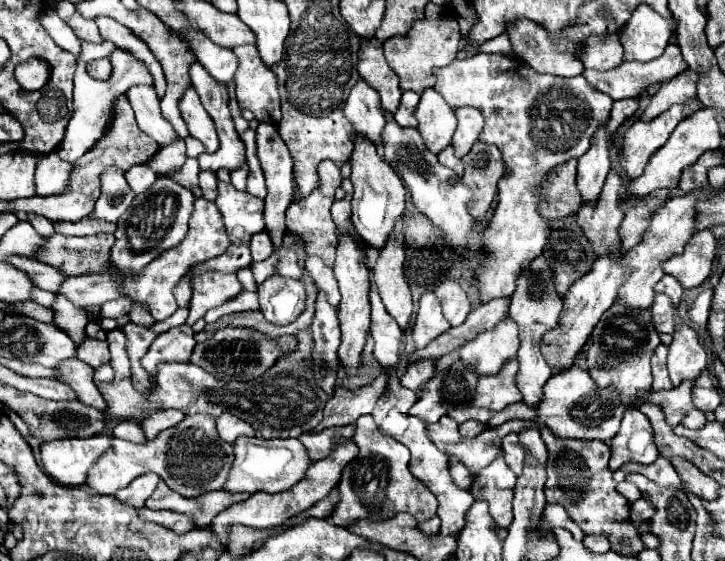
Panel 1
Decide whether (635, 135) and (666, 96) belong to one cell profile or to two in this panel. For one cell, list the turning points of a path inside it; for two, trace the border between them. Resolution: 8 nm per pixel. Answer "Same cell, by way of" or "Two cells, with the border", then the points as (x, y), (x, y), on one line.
Two cells, with the border (640, 120), (652, 121), (672, 106), (680, 105), (683, 107)

